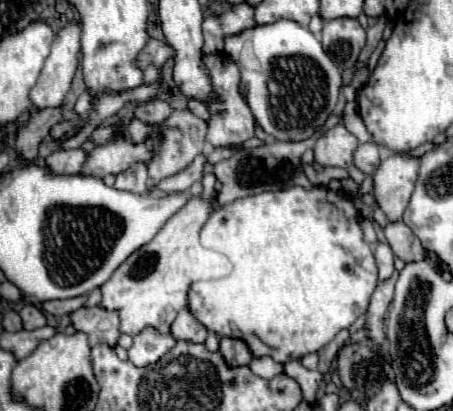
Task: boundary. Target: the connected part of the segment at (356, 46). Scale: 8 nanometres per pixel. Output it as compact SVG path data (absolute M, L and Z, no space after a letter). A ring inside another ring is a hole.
M342 17L326 21L322 29L322 47L340 69L352 69L366 43L366 31L356 19Z

